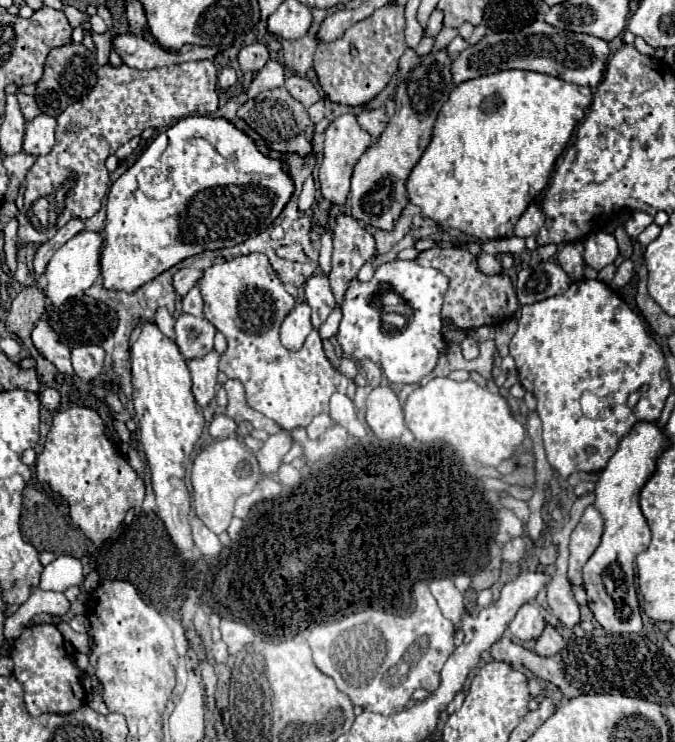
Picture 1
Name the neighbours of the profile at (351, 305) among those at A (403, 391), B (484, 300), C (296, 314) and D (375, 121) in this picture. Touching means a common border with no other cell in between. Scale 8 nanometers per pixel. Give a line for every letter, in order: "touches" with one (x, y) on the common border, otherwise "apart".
A: touches (398, 384)
B: touches (445, 276)
C: apart
D: apart

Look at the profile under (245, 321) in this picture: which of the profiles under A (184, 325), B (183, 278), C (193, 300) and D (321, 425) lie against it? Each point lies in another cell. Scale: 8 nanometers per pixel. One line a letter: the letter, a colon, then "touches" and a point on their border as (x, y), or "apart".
A: touches (210, 322)
B: touches (200, 278)
C: touches (202, 299)
D: touches (315, 417)

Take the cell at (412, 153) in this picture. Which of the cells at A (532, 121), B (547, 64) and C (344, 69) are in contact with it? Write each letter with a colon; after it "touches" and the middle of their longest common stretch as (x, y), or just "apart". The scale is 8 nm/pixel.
A: touches (426, 146)
B: touches (451, 73)
C: touches (399, 59)

